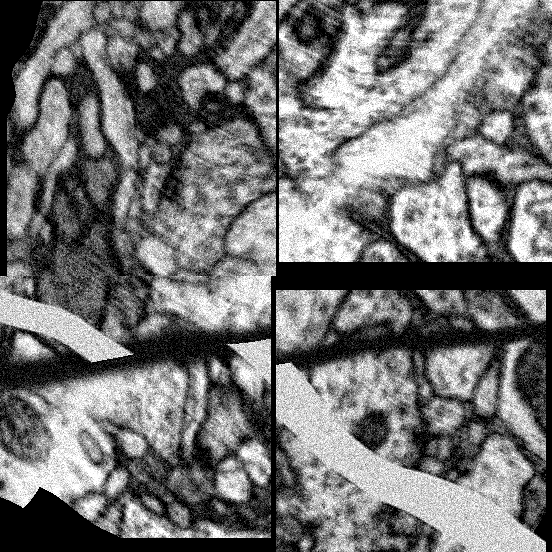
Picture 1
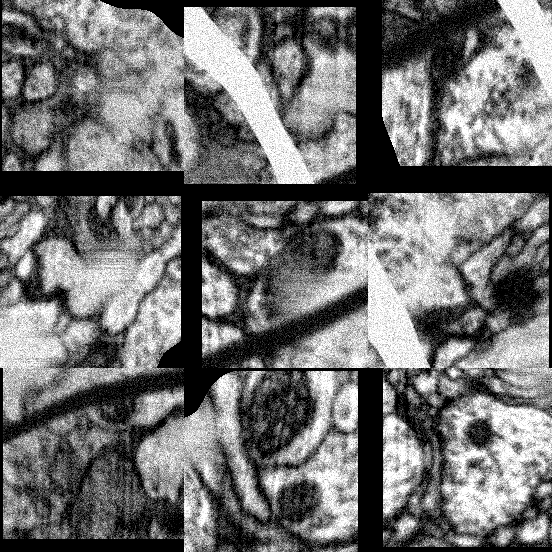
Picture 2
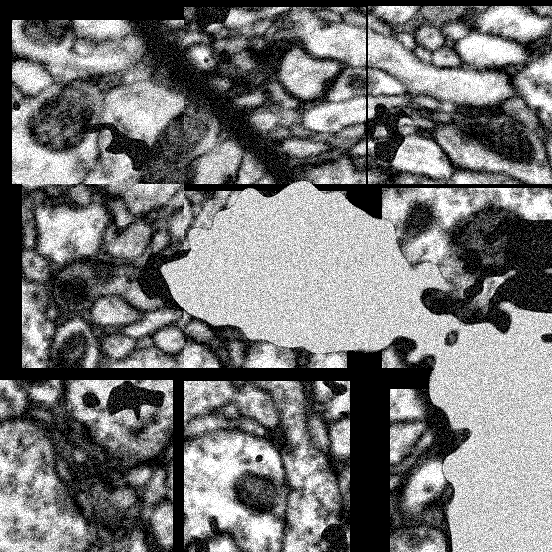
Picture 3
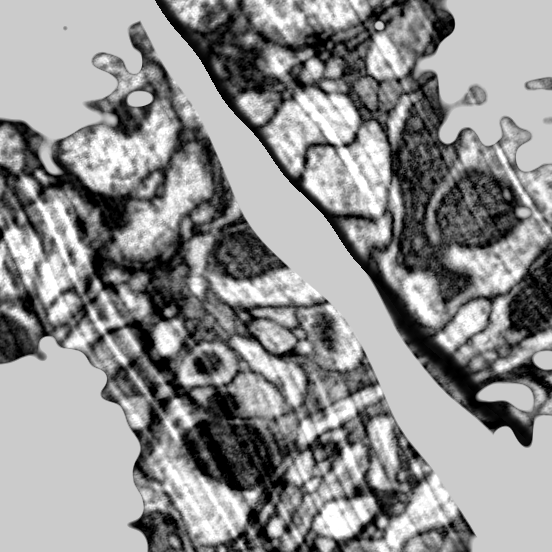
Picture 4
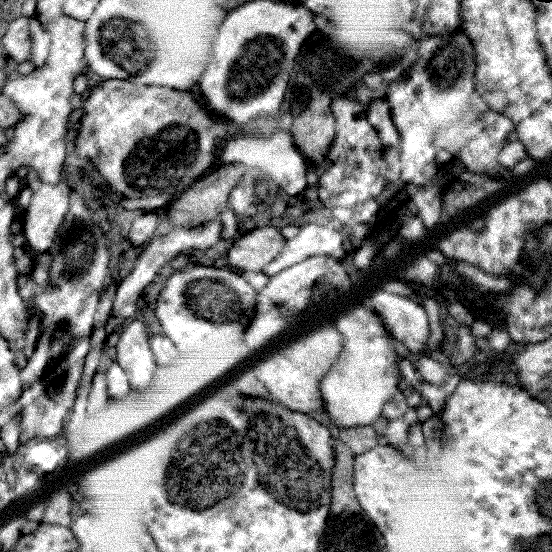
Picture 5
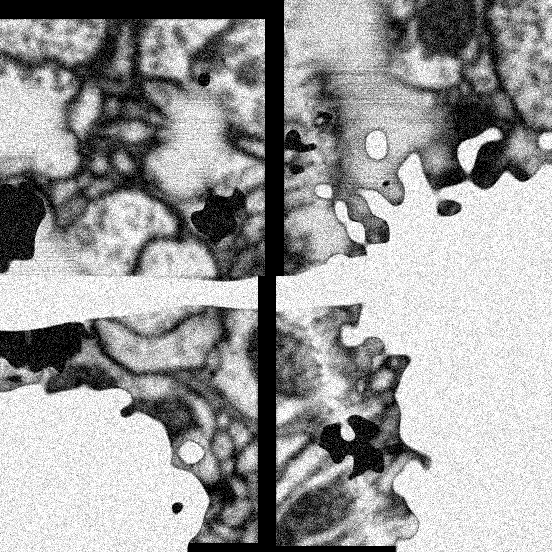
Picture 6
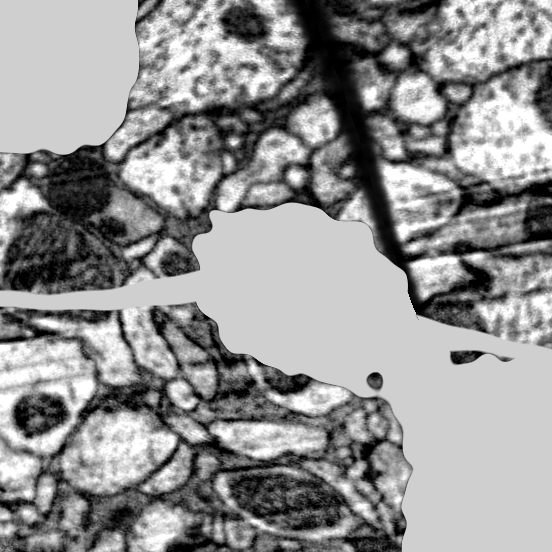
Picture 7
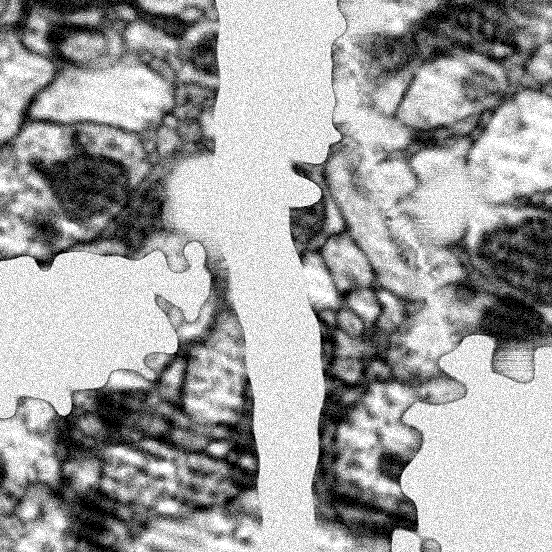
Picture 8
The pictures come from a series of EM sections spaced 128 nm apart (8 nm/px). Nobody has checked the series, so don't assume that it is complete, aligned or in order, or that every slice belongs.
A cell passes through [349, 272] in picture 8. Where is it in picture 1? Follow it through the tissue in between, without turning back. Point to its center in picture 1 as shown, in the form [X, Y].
[190, 302]

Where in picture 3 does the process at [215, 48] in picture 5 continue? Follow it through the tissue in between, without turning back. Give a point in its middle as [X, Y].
[67, 234]

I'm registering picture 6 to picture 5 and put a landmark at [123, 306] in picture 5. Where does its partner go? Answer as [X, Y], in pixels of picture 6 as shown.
[303, 456]

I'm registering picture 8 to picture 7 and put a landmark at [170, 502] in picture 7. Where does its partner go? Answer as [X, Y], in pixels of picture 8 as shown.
[399, 53]

